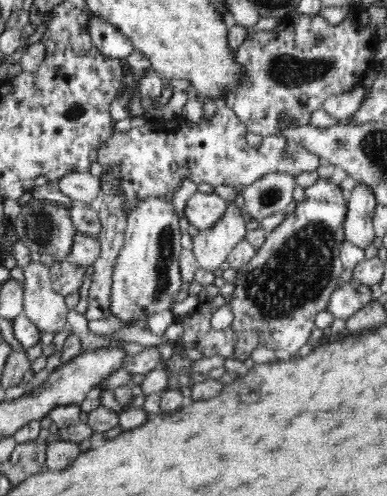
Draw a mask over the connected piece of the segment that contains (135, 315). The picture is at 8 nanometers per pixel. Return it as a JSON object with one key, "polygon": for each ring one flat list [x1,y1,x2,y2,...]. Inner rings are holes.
{"polygon":[[157,195,141,197,129,209,127,219,124,245,112,276,111,316,130,326,133,322,147,320,161,310,173,308,175,296,183,283,179,270,183,248,179,216,172,200]]}

